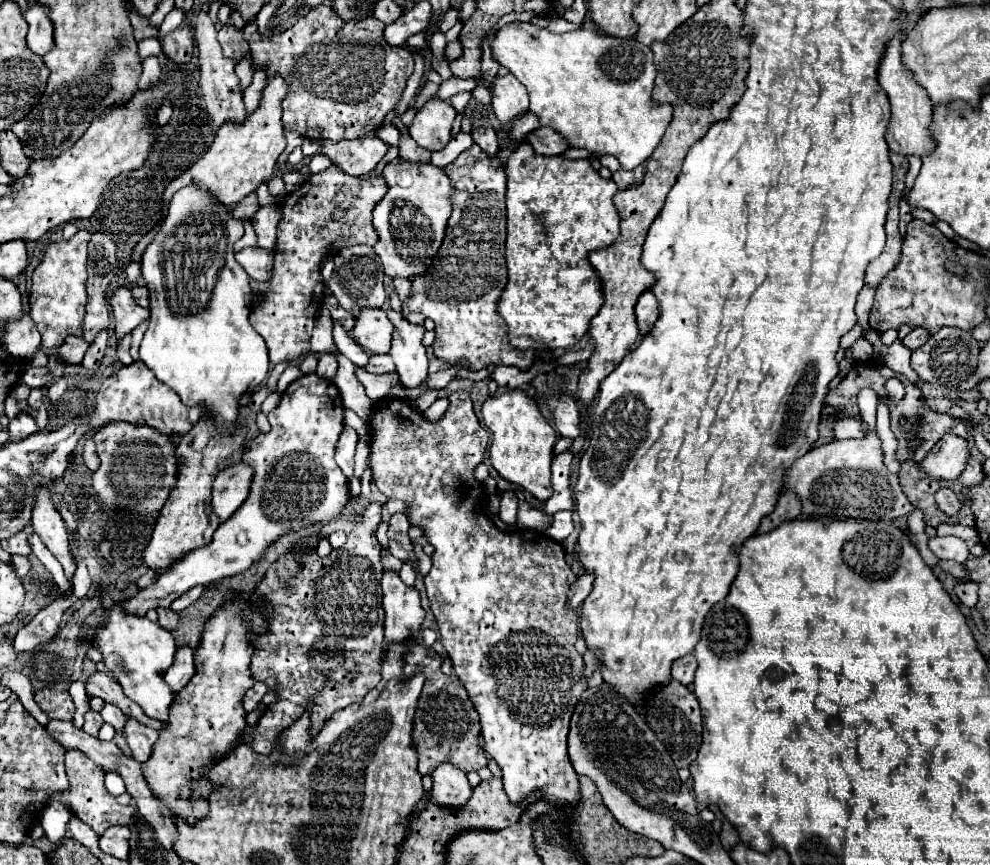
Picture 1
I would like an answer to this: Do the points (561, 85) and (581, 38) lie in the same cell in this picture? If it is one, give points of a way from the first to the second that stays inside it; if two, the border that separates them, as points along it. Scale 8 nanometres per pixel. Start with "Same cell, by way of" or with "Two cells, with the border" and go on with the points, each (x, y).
Same cell, by way of (556, 68)

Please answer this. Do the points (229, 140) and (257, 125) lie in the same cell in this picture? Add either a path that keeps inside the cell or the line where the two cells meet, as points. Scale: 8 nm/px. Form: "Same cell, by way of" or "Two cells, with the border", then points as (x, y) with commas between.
Same cell, by way of (244, 131)

